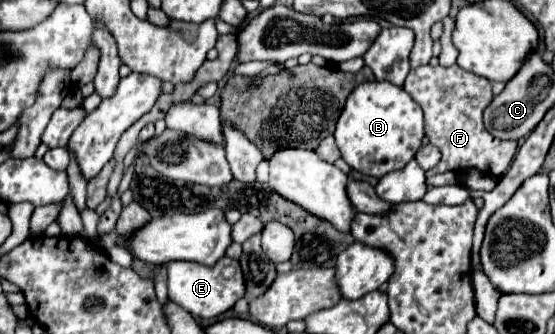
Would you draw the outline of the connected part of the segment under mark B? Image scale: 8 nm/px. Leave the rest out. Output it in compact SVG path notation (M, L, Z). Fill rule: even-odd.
M365 82L351 92L337 120L335 142L341 158L359 174L383 178L385 174L405 168L415 156L423 138L423 112L415 100L395 84Z

